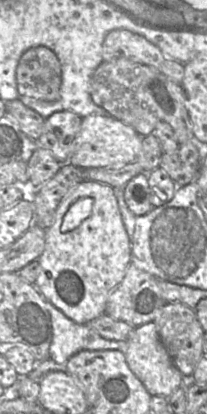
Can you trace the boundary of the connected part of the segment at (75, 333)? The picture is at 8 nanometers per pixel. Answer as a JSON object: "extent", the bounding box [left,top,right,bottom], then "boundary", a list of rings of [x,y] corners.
{"extent":[45,300,127,365],"boundary":[[[45,300],[52,324],[52,341],[49,359],[64,365],[74,354],[82,351],[117,350],[125,355],[127,341],[113,341],[102,338],[85,324],[78,324],[66,317],[60,310]]]}

